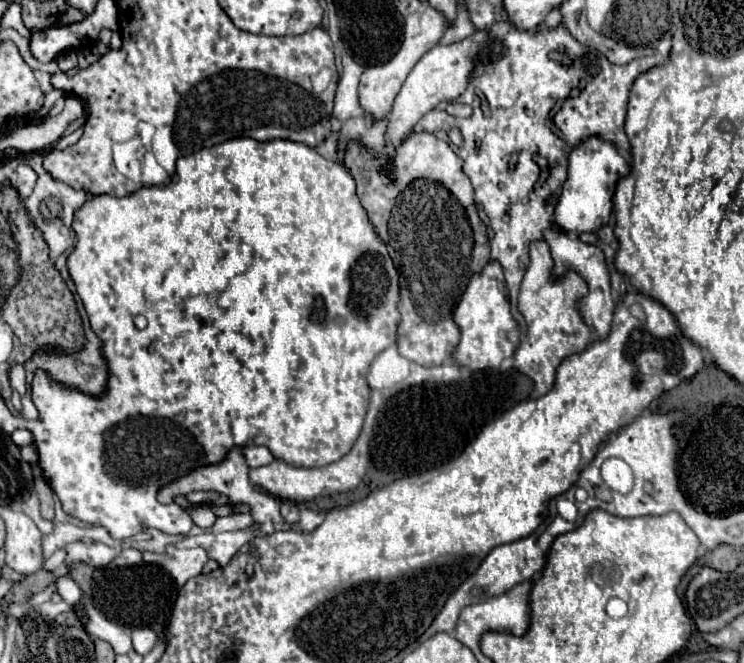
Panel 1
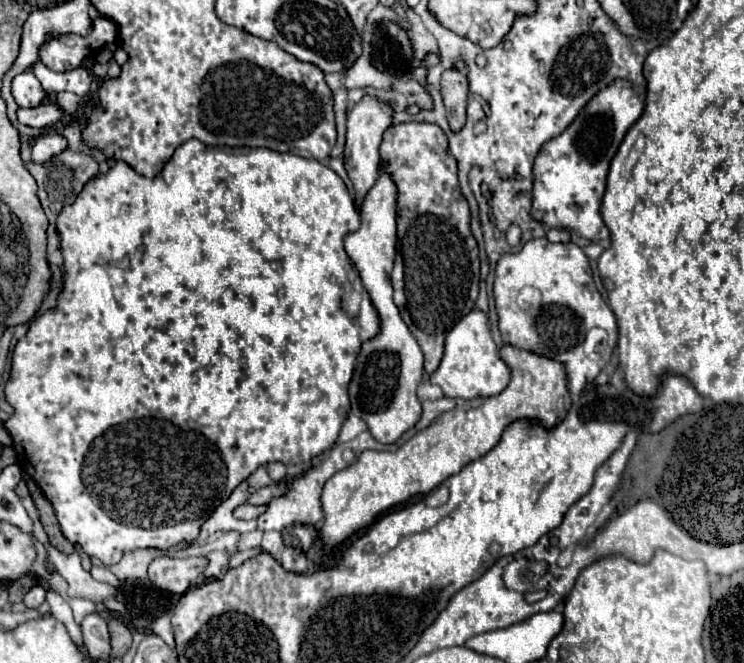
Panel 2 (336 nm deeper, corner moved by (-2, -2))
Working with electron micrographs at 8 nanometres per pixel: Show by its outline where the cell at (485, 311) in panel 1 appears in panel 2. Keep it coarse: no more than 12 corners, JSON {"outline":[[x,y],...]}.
{"outline":[[487,313],[447,333],[431,383],[447,397],[497,395],[511,371]]}

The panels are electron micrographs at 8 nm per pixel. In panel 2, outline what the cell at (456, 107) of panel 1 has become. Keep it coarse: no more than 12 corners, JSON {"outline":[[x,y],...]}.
{"outline":[[459,69],[441,77],[441,95],[453,131],[465,123],[469,79]]}

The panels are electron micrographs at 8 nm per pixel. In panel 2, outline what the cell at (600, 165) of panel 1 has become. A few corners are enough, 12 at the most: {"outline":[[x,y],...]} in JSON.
{"outline":[[599,91],[533,165],[535,221],[609,235],[607,171],[643,101]]}

